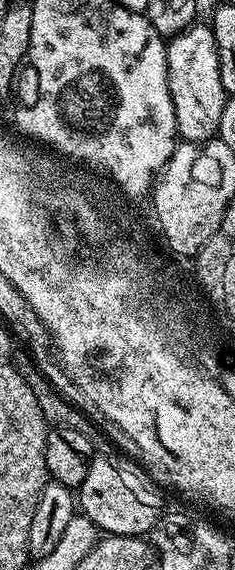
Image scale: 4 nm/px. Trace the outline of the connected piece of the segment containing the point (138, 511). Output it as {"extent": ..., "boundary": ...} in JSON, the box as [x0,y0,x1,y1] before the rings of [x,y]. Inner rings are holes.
{"extent":[76,453,160,536],"boundary":[[[95,453],[88,476],[84,476],[84,484],[77,491],[76,502],[81,513],[91,518],[99,531],[107,535],[146,536],[160,521],[157,496],[142,483],[141,476],[121,456],[109,458]]]}

